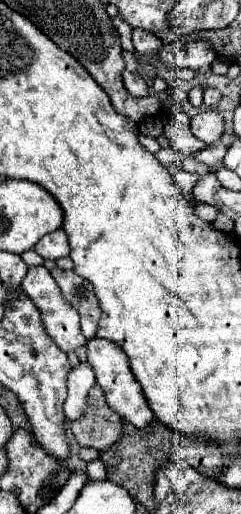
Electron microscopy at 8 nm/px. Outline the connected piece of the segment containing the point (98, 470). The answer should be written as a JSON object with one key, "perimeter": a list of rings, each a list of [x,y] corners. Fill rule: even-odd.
{"perimeter":[[[94,459],[86,465],[87,475],[92,481],[101,481],[106,479],[106,467],[100,459]]]}

